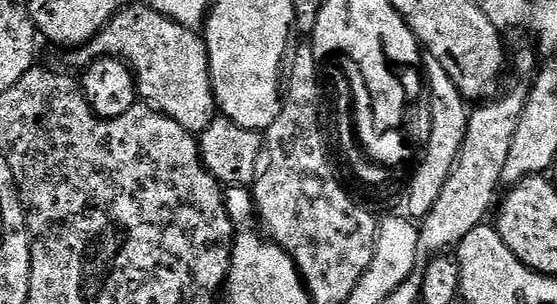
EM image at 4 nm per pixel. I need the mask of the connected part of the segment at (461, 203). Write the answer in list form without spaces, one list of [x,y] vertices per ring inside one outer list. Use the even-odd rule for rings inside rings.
[[[516,86],[509,94],[504,94],[493,102],[485,101],[480,104],[485,106],[480,106],[477,110],[475,107],[469,113],[466,140],[462,144],[456,167],[452,169],[452,175],[442,187],[442,196],[438,196],[434,208],[430,208],[430,212],[419,223],[418,259],[428,260],[451,251],[448,250],[451,246],[452,249],[459,247],[461,240],[470,232],[474,232],[474,228],[485,225],[487,218],[484,217],[487,216],[488,209],[490,214],[497,201],[496,189],[501,189],[502,186],[502,168],[506,168],[510,140],[514,140],[525,97],[525,87]]]

